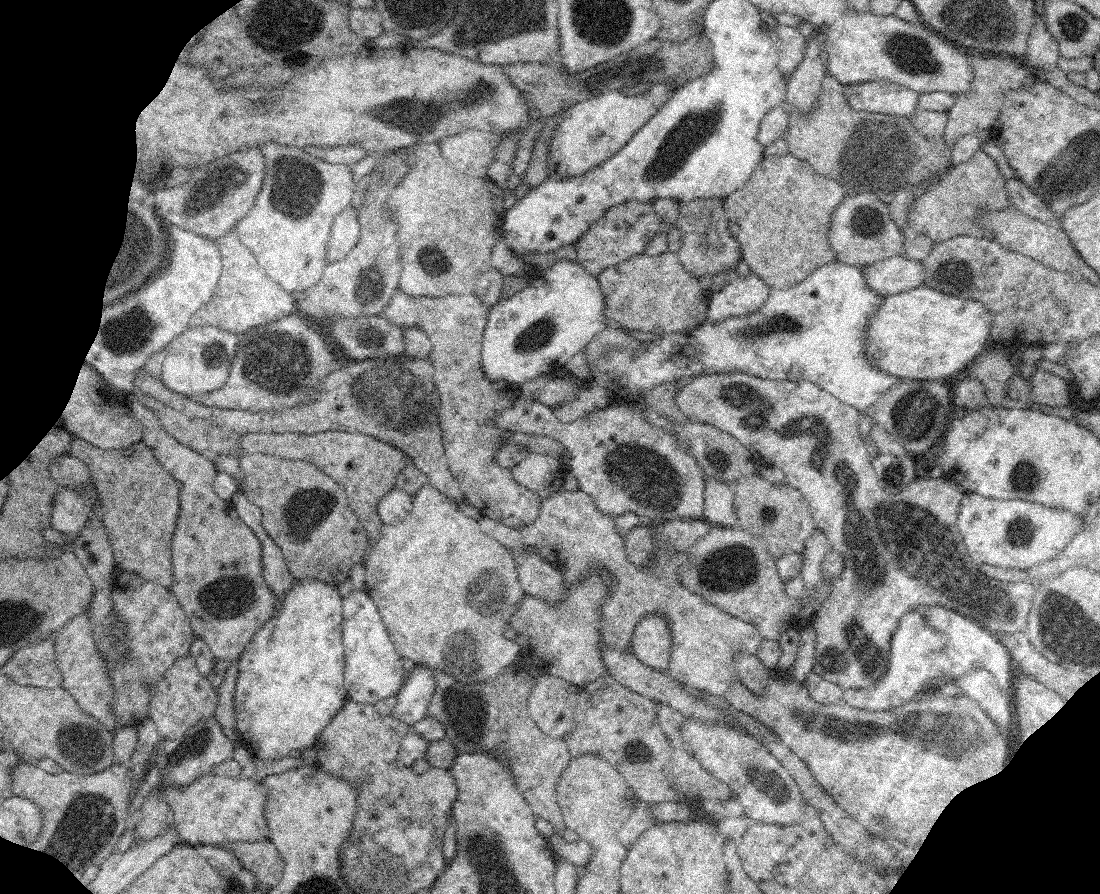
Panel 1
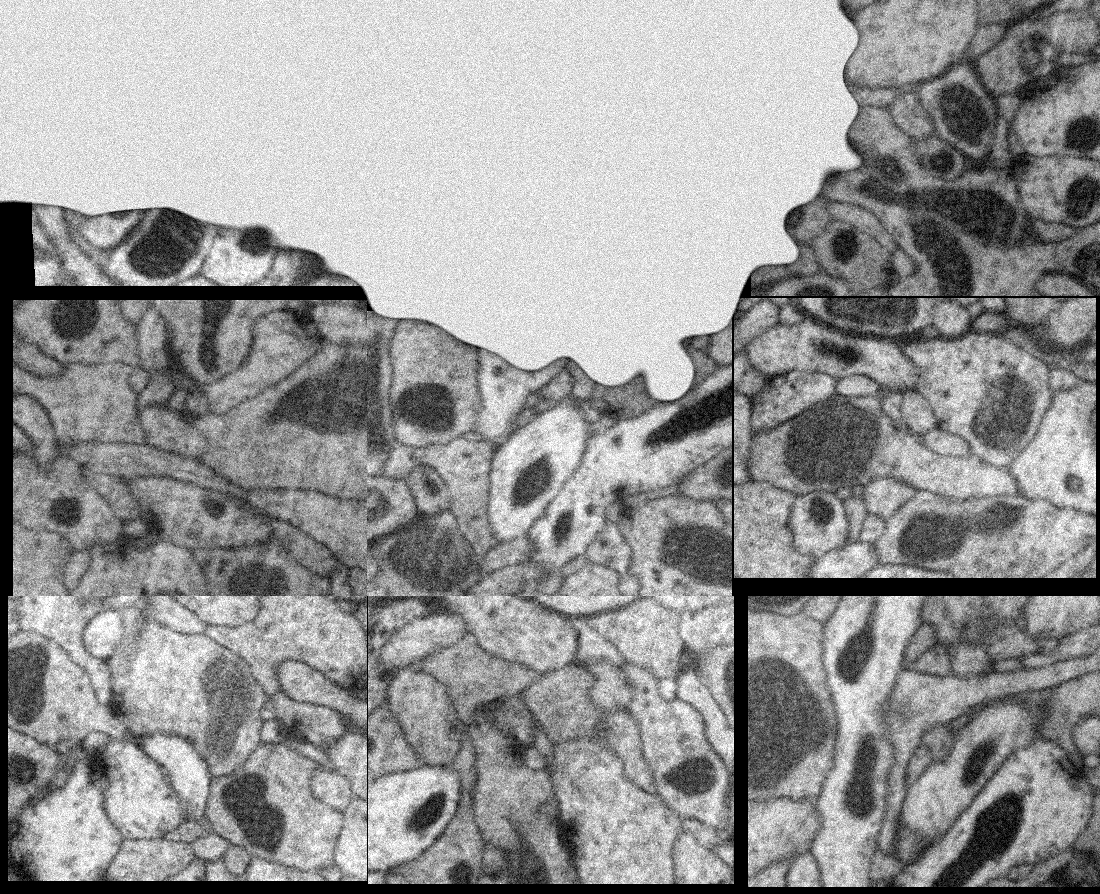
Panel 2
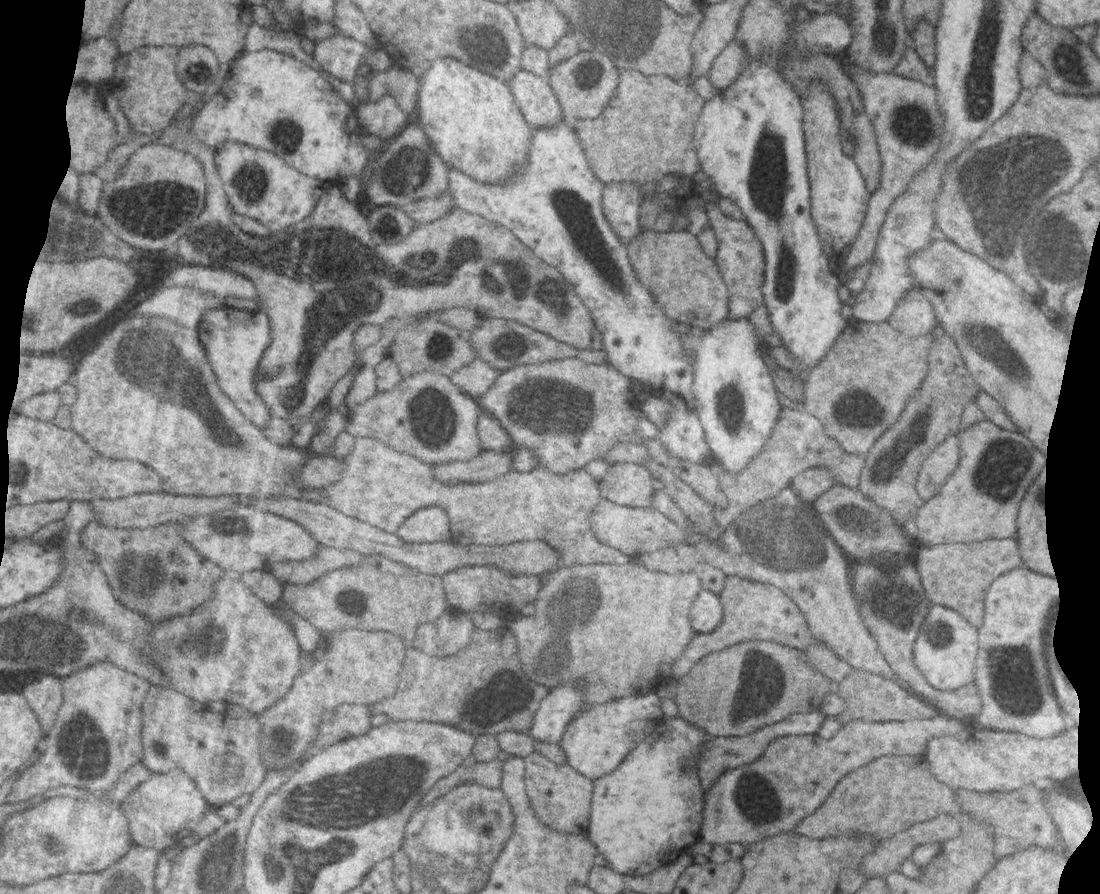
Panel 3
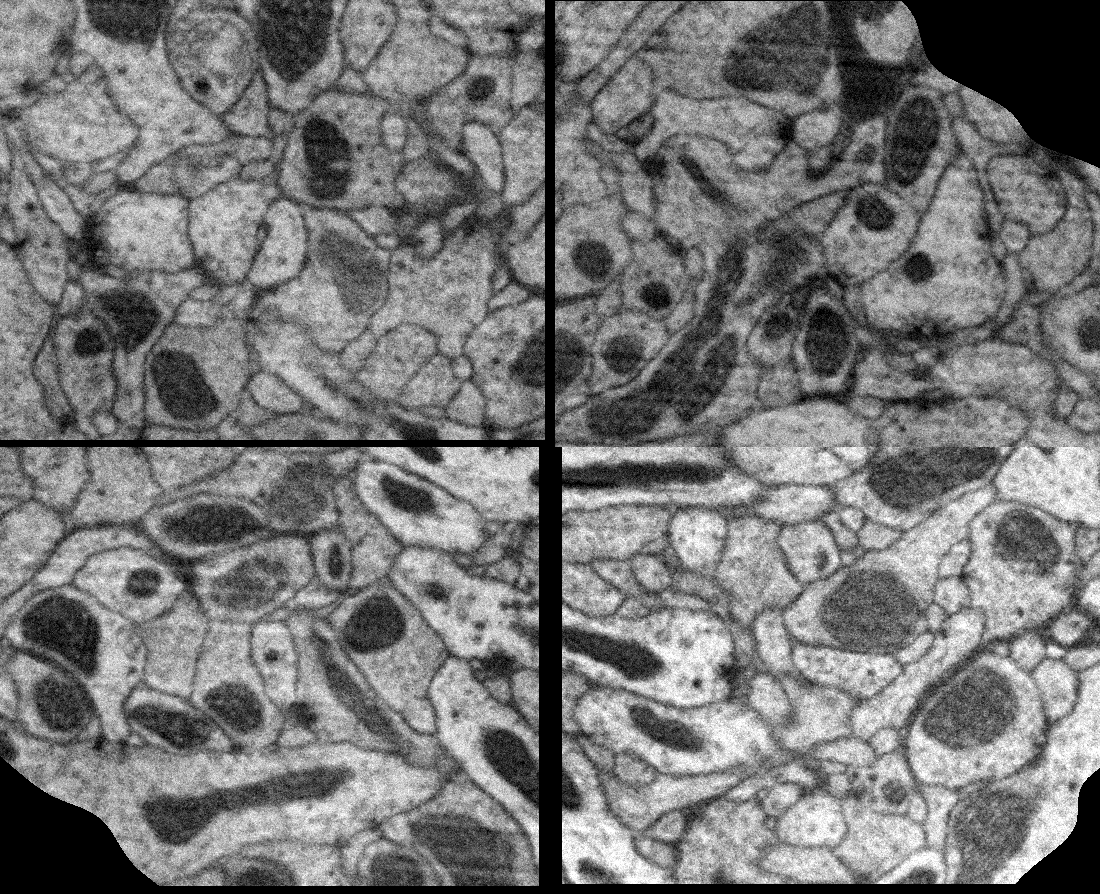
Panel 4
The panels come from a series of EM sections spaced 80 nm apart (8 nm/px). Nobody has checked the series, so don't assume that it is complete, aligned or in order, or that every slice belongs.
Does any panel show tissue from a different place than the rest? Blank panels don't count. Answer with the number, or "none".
none

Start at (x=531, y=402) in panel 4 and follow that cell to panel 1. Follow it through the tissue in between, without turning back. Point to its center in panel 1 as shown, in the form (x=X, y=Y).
(x=623, y=464)

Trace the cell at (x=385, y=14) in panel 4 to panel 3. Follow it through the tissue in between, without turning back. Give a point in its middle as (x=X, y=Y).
(x=350, y=720)

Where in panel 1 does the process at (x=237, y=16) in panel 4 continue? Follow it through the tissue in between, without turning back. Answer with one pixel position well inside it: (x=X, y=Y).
(x=395, y=848)

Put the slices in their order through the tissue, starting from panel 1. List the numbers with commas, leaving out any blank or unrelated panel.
1, 3, 2, 4

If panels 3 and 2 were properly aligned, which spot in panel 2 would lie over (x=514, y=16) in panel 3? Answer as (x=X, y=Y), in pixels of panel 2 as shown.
(x=914, y=500)

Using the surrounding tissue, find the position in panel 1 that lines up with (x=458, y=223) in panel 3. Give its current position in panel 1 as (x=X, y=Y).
(x=848, y=415)

